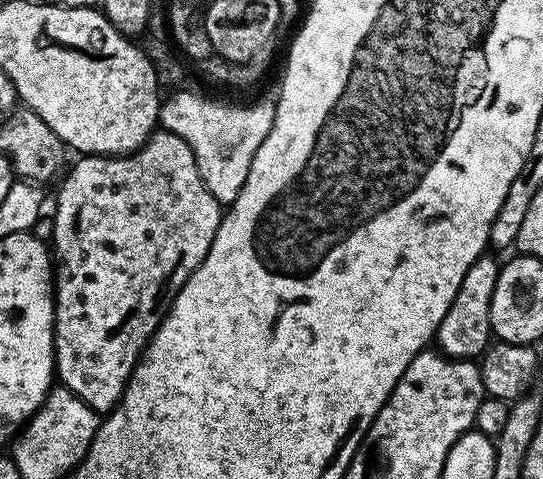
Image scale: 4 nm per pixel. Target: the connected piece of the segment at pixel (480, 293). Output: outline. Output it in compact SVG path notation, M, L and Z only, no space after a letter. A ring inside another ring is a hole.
M481 255L477 261L470 263L470 271L466 271L466 275L462 278L462 287L458 287L458 295L454 295L454 303L450 303L450 311L446 311L446 315L442 315L442 323L434 338L435 348L445 357L452 357L455 361L471 361L479 358L487 350L494 337L490 307L494 299L494 287L498 283L501 262L488 256Z

